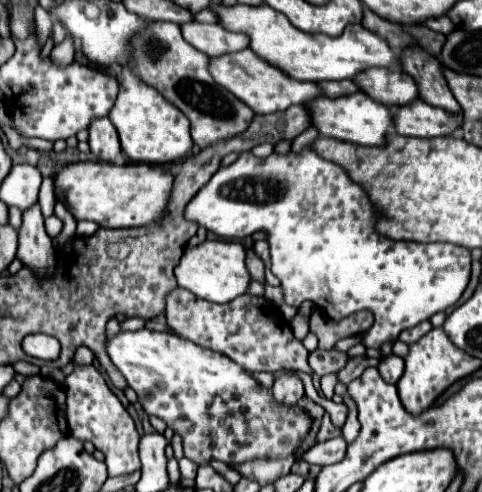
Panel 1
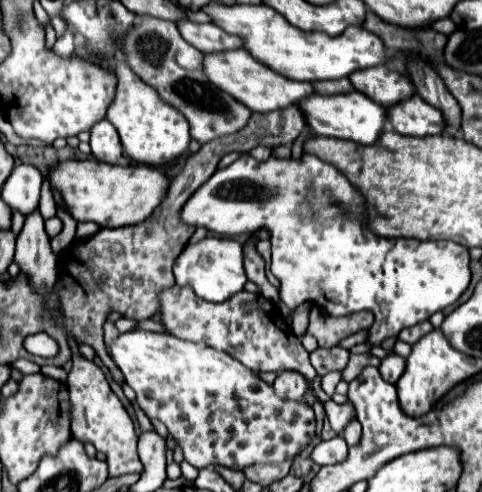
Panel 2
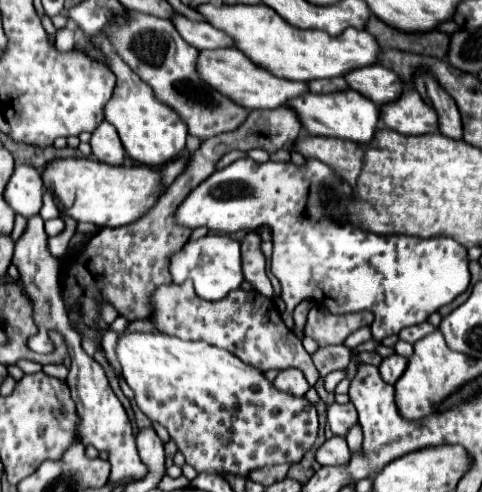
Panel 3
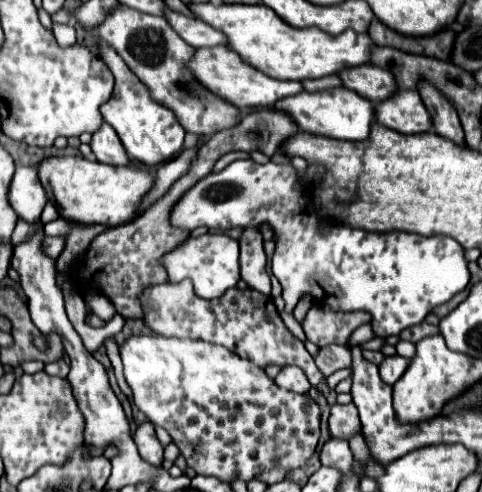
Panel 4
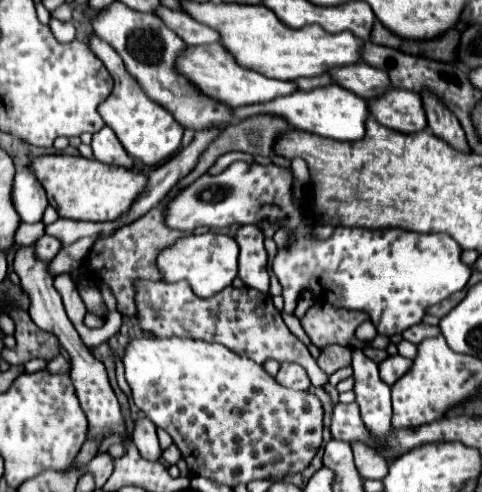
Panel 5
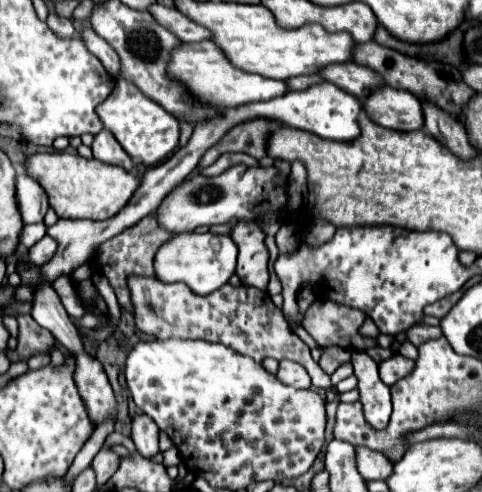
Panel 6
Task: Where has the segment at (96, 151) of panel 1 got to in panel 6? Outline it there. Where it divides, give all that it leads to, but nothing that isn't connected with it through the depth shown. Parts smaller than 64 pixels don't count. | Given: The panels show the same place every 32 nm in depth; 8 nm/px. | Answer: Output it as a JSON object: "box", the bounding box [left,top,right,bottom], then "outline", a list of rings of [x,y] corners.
{"box":[92,130,134,172],"outline":[[[102,130],[94,136],[92,152],[94,152],[94,158],[104,162],[104,164],[120,166],[126,172],[132,172],[132,168],[134,168],[132,158],[124,152],[124,148],[118,144],[118,140],[108,130]]]}

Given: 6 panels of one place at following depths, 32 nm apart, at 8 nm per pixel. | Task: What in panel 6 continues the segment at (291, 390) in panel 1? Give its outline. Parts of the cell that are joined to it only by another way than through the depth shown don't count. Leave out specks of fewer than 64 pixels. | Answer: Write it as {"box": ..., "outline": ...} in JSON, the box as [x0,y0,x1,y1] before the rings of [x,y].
{"box":[276,360,312,388],"outline":[[[282,360],[276,376],[280,376],[280,380],[284,384],[294,386],[294,388],[310,388],[312,386],[310,376],[304,370],[304,366],[300,366],[298,362],[292,362],[292,360]]]}

